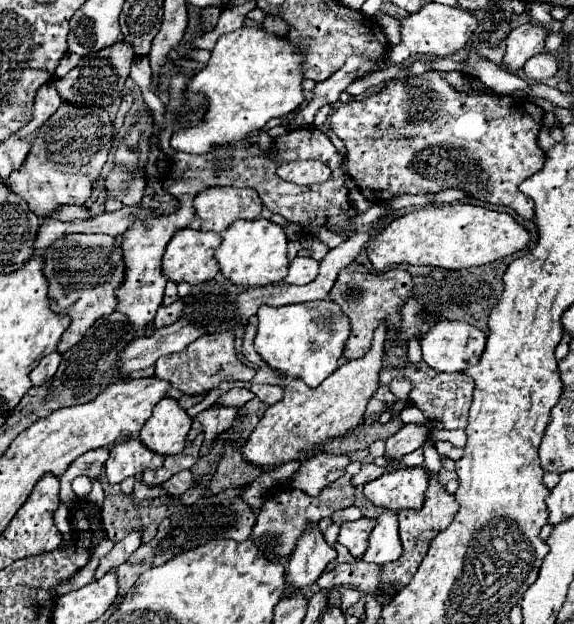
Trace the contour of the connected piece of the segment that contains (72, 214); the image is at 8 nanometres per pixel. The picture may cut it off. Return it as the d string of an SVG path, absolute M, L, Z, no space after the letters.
M70 204L58 208L58 210L54 210L54 212L50 214L50 218L62 220L62 222L68 222L68 220L74 220L74 218L90 218L90 216L92 216L90 210L84 210L84 208L80 208L80 206L70 206Z

